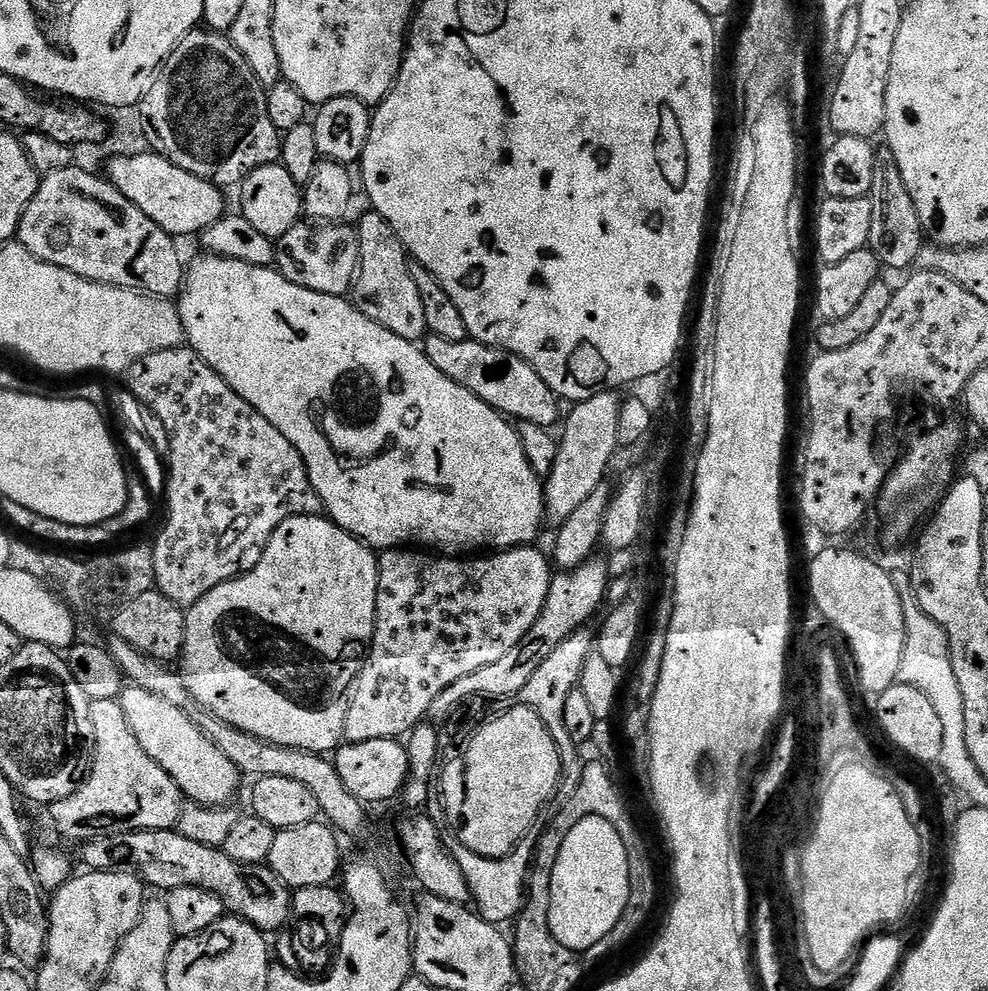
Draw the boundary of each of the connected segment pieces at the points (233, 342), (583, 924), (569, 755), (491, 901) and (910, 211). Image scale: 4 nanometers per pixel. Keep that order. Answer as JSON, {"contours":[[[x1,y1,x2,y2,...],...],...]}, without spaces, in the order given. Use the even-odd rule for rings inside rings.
{"contours":[[[200,254,193,264,187,265,184,283,178,293,178,311,187,347,197,352,211,368,215,368,234,394,250,402,250,406,254,406,254,410,258,410,258,414,262,414,262,418,266,418,266,422,276,427,285,436,286,442,290,442,294,450,302,454,308,477,327,519,333,520,357,540,363,540,369,548,387,550,419,546,436,554,476,554,481,550,522,548,537,543,540,526,543,526,545,519,544,487,541,477,536,476,530,462,526,462,519,431,489,404,470,394,470,390,458,386,458,382,450,382,450,378,446,378,446,374,442,374,442,370,430,362,419,343,398,338,398,334,390,334,386,326,370,322,370,318,366,318,366,314,362,314,351,299,306,290,290,282,275,267,250,266,250,262]],[[587,816,566,834,550,878,550,930,562,946,584,954,614,930,630,898,626,846,618,830,601,816]],[[582,627,574,634,570,634,570,638,566,638,566,642,562,642,562,646,558,646,558,650,554,650,554,654,550,654,550,658,546,658,546,662,542,662,542,666,538,666,537,672,530,677,530,682,526,682,526,686,522,686,518,697,521,705,532,708,545,723,546,730,550,732,551,738,557,744,563,757,563,763,568,766,576,760,578,745,570,739,570,734,566,731,566,721,562,718,562,709,566,706,566,698,570,698,570,694,577,691,580,675,593,651,594,636,593,633,591,636,588,631,587,627]],[[436,786,429,787,426,815,434,822,434,826,438,826,442,842,447,846,454,862,458,862,458,866,466,878,466,886,470,888,471,903,474,905,475,911,483,920,497,926,504,926,507,920,508,923,515,921,524,908,526,885,532,866,532,857,536,850,536,840,532,838,521,840,508,856,480,857,474,850,467,849,449,827,441,789]],[[887,146,876,148,874,186,870,199,872,221,867,248,879,258,885,269,908,267,911,269,919,261,920,251,926,247,926,237,922,222,918,222,918,210,914,210,910,190,906,190,906,182,902,182,902,170,898,170,898,162,894,162,894,154]]]}

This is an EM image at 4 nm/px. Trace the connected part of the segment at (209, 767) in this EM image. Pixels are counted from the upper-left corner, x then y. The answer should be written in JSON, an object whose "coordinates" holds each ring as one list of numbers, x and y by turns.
{"coordinates":[[125,687,118,699,126,713,126,722,130,722,130,730,134,730,134,738,138,738,142,750,146,750,146,754,150,754,150,758,154,758,154,762,174,778,181,793,187,799,189,796,193,805,224,806,229,803,228,799,242,783,240,771,186,713,141,688]]}

